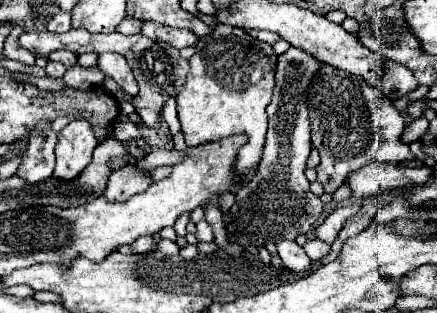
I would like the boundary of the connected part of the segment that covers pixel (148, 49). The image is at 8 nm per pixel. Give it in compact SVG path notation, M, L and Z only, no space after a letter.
M71 29L71 31L61 33L61 35L53 35L49 31L23 33L19 37L19 43L35 55L35 64L43 68L47 65L47 55L51 51L57 51L57 49L67 49L67 51L73 51L77 55L89 53L89 51L95 51L95 53L117 51L117 53L121 53L131 63L131 69L135 71L135 79L139 83L139 95L135 95L131 99L131 105L135 107L137 115L143 119L143 123L149 129L157 129L163 123L161 111L163 111L165 101L169 97L179 95L179 91L185 85L185 77L189 73L189 63L179 55L177 49L173 49L171 45L157 45L143 35L129 35L127 37L127 35L121 35L121 33L105 35L105 33L89 33L89 31L83 31L83 29Z

